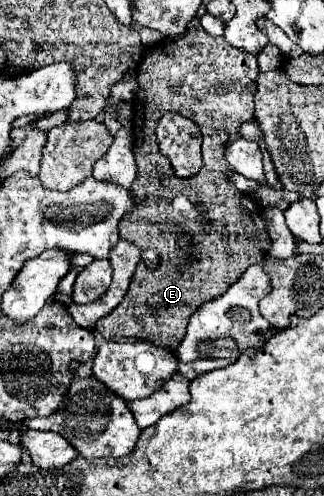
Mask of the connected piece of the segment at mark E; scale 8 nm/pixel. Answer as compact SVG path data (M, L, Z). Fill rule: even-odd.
M194 18L180 38L166 38L160 44L160 52L156 46L148 48L142 62L138 64L138 92L132 100L134 116L132 116L132 132L134 132L134 156L138 164L138 178L134 180L130 194L139 199L135 208L122 216L118 224L118 232L122 240L132 242L136 248L156 248L160 252L160 268L150 272L144 262L140 260L136 266L136 272L132 276L128 294L120 302L114 312L110 312L106 318L102 318L96 324L96 332L110 340L110 338L136 338L146 340L154 346L162 346L168 350L174 350L178 342L182 340L182 334L186 332L190 316L206 302L210 302L216 296L222 296L236 280L242 278L242 274L254 264L260 262L272 242L270 234L266 230L266 218L264 208L254 200L252 194L240 192L234 182L230 180L232 166L226 162L224 152L226 146L240 140L240 126L244 122L256 122L254 118L254 92L256 92L256 78L258 78L258 60L256 54L242 52L234 46L230 46L224 38L212 38L202 30L198 24L198 18ZM168 110L180 112L182 116L192 118L202 134L202 158L204 166L200 168L198 176L194 176L194 182L186 182L182 178L176 178L170 162L158 152L156 144L156 124L160 116ZM180 234L186 234L192 238L192 246L182 248L178 246Z

